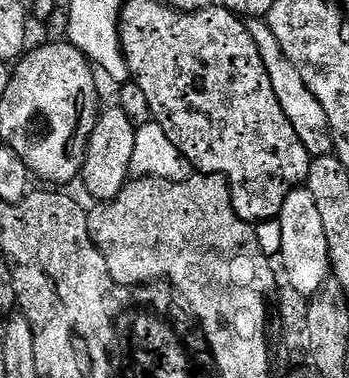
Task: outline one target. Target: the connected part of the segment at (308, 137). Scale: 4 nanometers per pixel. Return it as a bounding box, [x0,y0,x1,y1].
[248,18,333,157]

